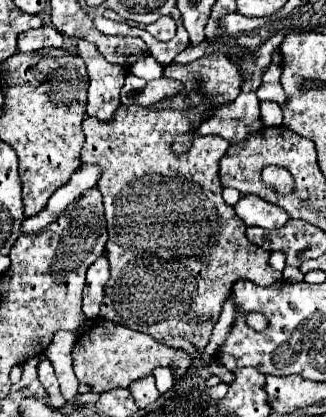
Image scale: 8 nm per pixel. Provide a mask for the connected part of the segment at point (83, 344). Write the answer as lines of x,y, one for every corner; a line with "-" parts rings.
95,319
95,325
77,339
73,347
73,367
79,381
89,383
95,393
103,393
115,387
127,389
133,381
143,379
153,373
155,367
169,367
175,379
185,377
187,369
193,365
193,357
187,351
173,349
153,341
153,337
133,331
129,327
109,323
105,319

